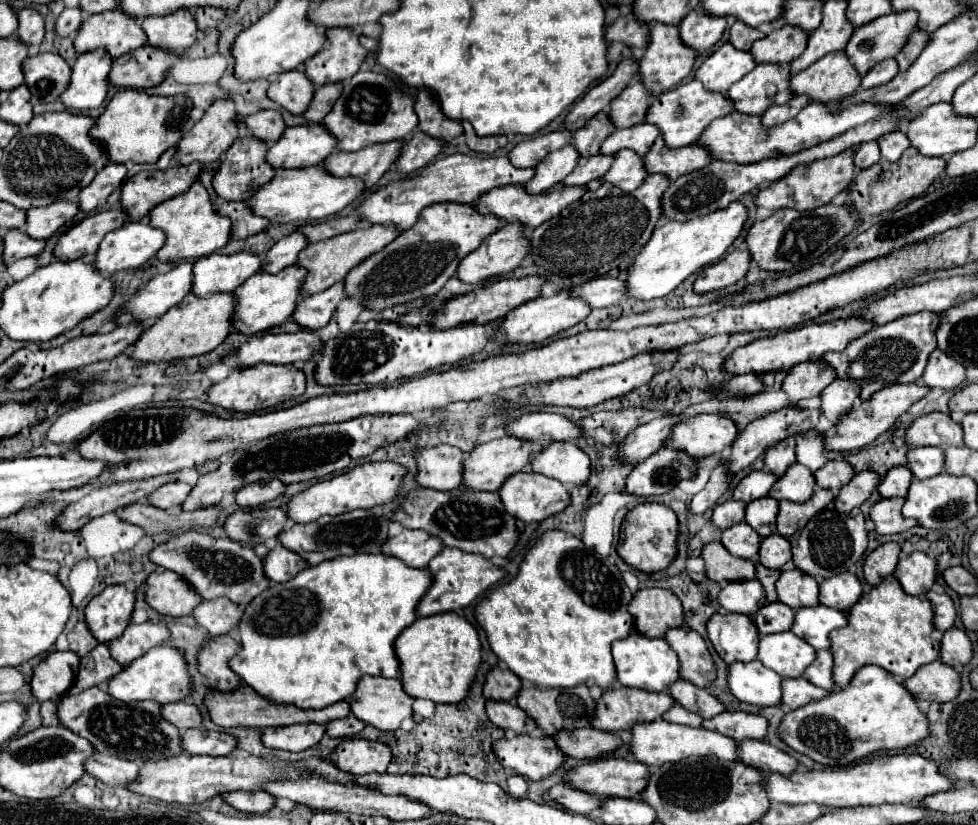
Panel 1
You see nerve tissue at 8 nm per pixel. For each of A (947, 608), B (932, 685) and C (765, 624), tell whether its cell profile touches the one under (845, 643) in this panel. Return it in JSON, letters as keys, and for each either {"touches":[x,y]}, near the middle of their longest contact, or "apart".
{"A":{"touches":[932,610]},"B":{"touches":[919,668]},"C":"apart"}

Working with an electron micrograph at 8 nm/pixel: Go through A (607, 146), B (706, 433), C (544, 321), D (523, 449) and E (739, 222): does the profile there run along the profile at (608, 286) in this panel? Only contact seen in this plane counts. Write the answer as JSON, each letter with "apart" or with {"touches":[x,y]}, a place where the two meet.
{"A":"apart","B":"apart","C":{"touches":[581,299]},"D":"apart","E":{"touches":[626,286]}}

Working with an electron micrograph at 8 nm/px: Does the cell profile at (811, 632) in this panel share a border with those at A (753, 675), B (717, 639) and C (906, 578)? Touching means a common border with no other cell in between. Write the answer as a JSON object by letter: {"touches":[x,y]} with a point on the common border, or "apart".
{"A":"apart","B":"apart","C":"apart"}

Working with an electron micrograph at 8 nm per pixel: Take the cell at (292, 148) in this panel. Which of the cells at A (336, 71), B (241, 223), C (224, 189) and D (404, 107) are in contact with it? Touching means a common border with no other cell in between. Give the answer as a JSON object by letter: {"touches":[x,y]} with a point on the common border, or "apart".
{"A":"apart","B":"apart","C":{"touches":[267,160]},"D":{"touches":[332,135]}}

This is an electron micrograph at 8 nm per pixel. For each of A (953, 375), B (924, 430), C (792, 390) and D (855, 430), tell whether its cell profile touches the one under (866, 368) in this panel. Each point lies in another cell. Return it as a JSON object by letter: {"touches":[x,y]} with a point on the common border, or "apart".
{"A":{"touches":[925,364]},"B":"apart","C":{"touches":[830,366]},"D":{"touches":[891,385]}}

